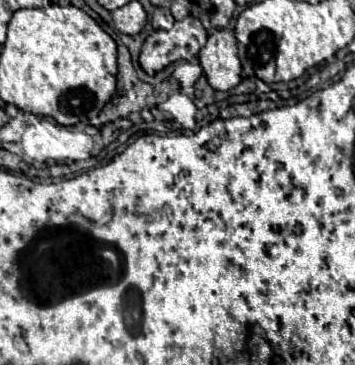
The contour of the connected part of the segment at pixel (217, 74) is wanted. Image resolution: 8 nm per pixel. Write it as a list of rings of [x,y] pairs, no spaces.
[[[218,29],[212,33],[208,43],[200,49],[198,61],[210,87],[216,91],[228,91],[242,81],[242,65],[238,57],[237,40],[232,31]]]

